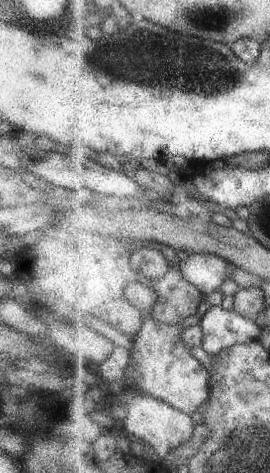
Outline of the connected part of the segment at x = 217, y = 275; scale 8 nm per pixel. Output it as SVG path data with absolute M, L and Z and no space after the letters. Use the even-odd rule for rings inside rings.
M192 253L187 260L180 260L177 268L184 278L192 282L202 293L211 294L221 290L222 284L232 279L230 274L236 266L223 257L209 253Z

